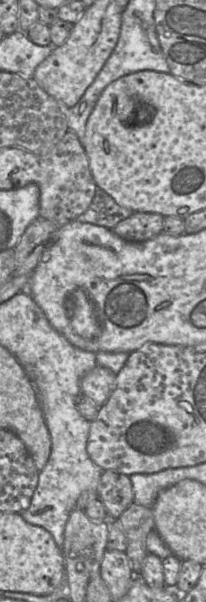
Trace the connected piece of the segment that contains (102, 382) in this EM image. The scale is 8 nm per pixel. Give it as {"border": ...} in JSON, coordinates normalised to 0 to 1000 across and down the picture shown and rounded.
{"border":[[[471,606],[398,628],[393,654],[490,676],[558,643],[563,625],[544,615]]]}

